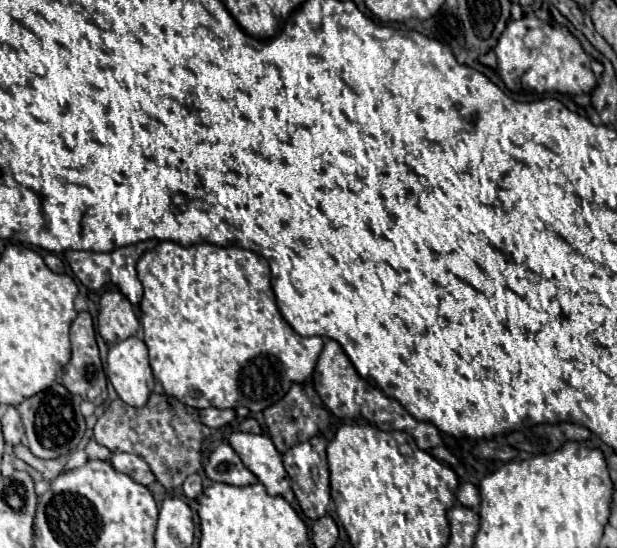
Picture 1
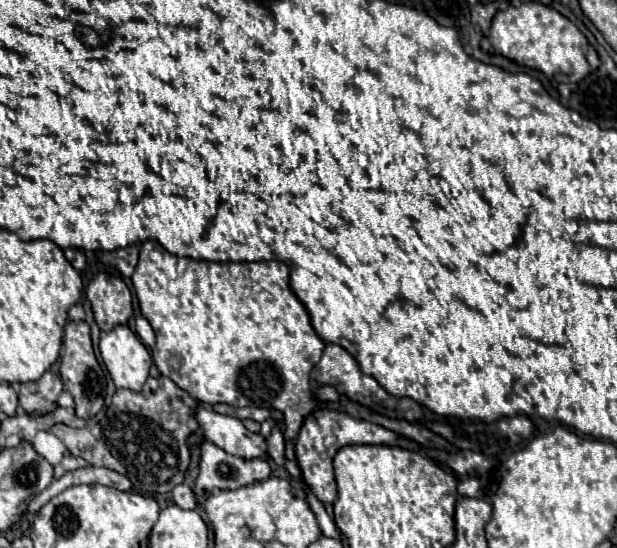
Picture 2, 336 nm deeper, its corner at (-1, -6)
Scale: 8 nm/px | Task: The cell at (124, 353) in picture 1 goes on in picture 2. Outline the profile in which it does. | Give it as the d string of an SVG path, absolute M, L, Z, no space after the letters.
M117 326L101 336L101 358L117 388L141 392L153 364L149 350L129 326Z

